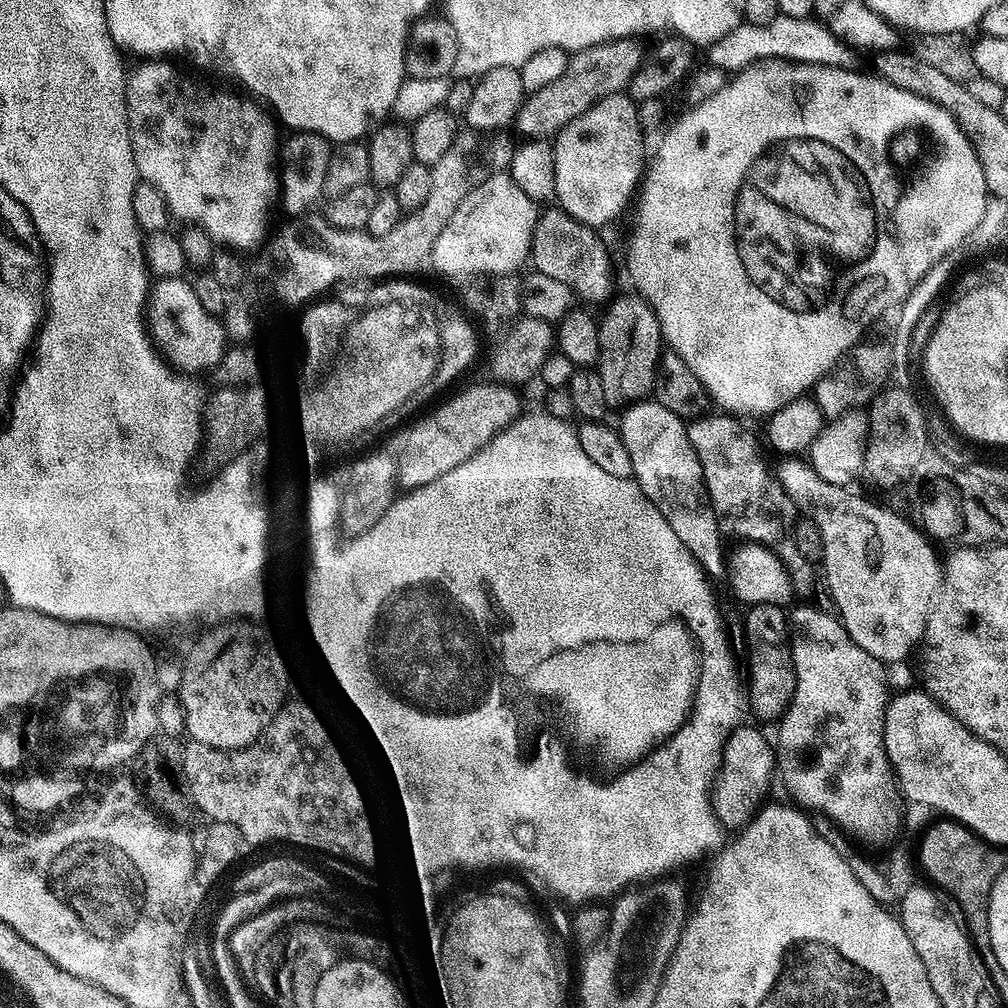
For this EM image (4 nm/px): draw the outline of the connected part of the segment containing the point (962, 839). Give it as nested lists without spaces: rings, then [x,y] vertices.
[[[951,818],[937,819],[924,828],[919,839],[921,840],[918,840],[918,864],[923,875],[925,872],[933,880],[929,881],[941,893],[951,897],[969,929],[987,929],[988,903],[992,887],[998,874],[1006,870],[1004,856],[1000,853],[1003,851],[997,845],[981,838],[978,833],[971,832],[966,825],[959,824]]]

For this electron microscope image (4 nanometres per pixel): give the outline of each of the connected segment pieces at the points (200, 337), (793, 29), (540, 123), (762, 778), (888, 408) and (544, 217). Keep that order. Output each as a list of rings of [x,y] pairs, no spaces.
[[[179,276],[157,279],[151,285],[146,305],[146,327],[159,355],[181,373],[197,374],[207,368],[208,371],[215,369],[224,356],[226,333],[223,323],[208,313],[206,306],[202,306],[194,295],[191,283]]]
[[[778,15],[774,22],[766,26],[754,26],[747,22],[741,24],[721,40],[715,40],[707,49],[709,65],[723,69],[728,74],[735,74],[757,62],[765,60],[787,60],[798,64],[821,64],[831,68],[847,68],[853,62],[853,49],[842,40],[836,39],[831,27],[823,28],[817,19],[790,18]]]
[[[613,42],[571,53],[561,77],[550,82],[550,86],[542,86],[542,90],[525,95],[524,104],[516,115],[514,128],[529,141],[548,140],[602,98],[624,92],[638,63],[636,50],[630,45],[628,42]]]
[[[738,726],[728,735],[728,740],[724,743],[724,759],[720,762],[720,770],[710,793],[712,811],[725,829],[743,829],[756,816],[762,801],[768,796],[766,794],[768,783],[772,780],[772,770],[774,774],[778,764],[773,741],[771,744],[756,728],[744,727]]]
[[[885,387],[866,408],[868,445],[863,475],[869,476],[880,488],[903,485],[912,477],[916,467],[924,463],[930,448],[928,429],[923,425],[924,409],[911,391],[892,387]]]
[[[548,206],[543,209],[540,213],[540,217],[536,219],[536,225],[534,226],[534,238],[532,239],[532,250],[530,253],[530,264],[531,267],[536,267],[535,271],[541,276],[546,278],[554,278],[558,282],[566,282],[566,286],[570,286],[573,293],[576,293],[579,297],[580,295],[585,296],[588,300],[600,300],[607,296],[608,290],[612,284],[612,260],[608,257],[608,248],[606,245],[600,241],[601,233],[597,229],[589,228],[587,224],[578,222],[570,214],[566,214],[563,208],[559,206]]]

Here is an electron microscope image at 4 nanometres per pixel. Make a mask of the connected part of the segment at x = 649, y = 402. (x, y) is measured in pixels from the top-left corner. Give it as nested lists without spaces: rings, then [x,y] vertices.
[[[647,399],[635,401],[623,409],[623,416],[618,423],[618,431],[623,440],[623,445],[629,451],[633,479],[639,488],[667,518],[670,528],[678,535],[682,544],[686,546],[694,558],[702,566],[707,575],[714,580],[723,579],[727,575],[726,552],[722,550],[724,539],[720,521],[709,502],[708,492],[705,489],[702,466],[698,461],[697,452],[690,444],[687,423],[680,416],[674,414],[660,404],[658,400]]]

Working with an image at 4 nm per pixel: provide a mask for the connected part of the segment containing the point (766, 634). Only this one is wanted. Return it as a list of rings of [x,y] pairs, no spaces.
[[[754,604],[747,609],[747,612],[748,618],[745,620],[744,626],[748,630],[748,642],[752,646],[752,668],[754,670],[750,708],[753,708],[762,719],[776,722],[784,715],[788,703],[794,698],[796,689],[796,671],[792,665],[790,647],[790,620],[785,609],[779,604]]]

